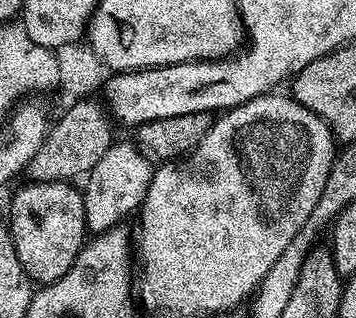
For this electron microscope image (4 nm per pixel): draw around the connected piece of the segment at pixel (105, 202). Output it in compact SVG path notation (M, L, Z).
M115 141L114 145L108 148L108 152L104 152L104 156L100 156L100 161L96 163L96 168L92 168L90 173L85 175L84 178L86 186L84 185L82 190L82 199L84 200L84 216L86 217L87 231L91 235L102 234L105 230L112 229L113 226L123 225L127 221L125 218L130 213L131 217L141 207L155 169L155 163L147 158L133 141Z

